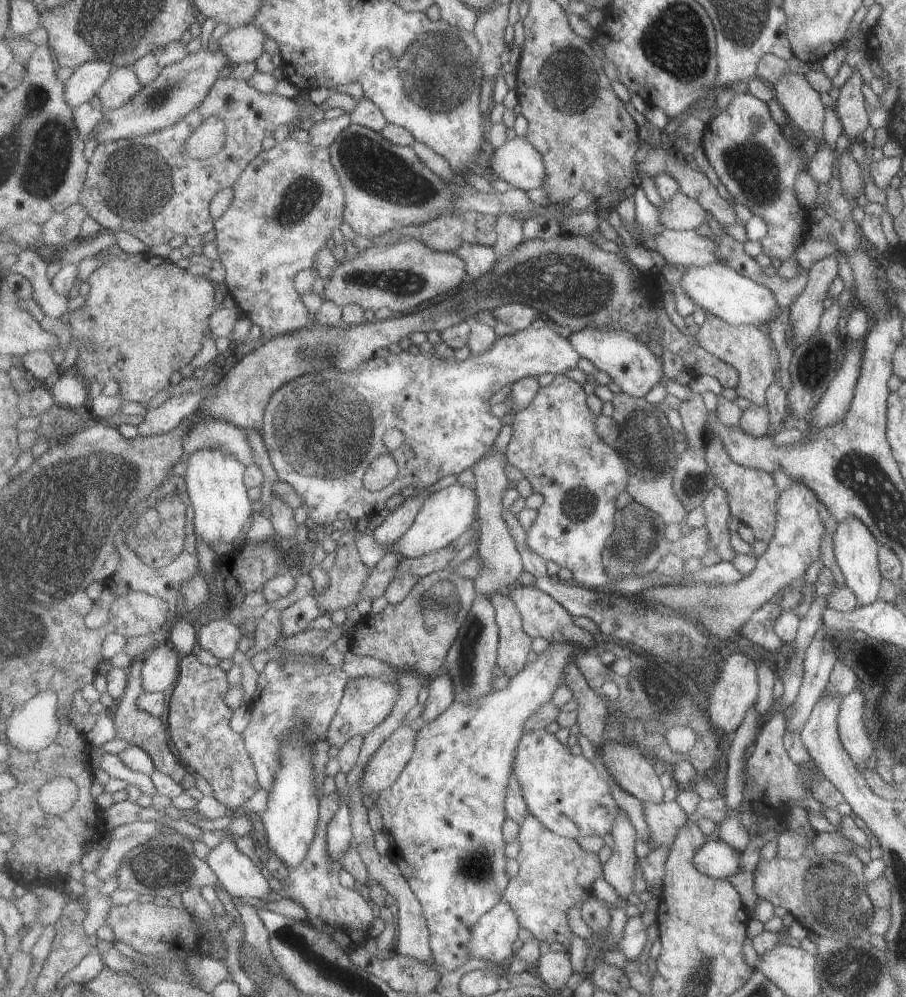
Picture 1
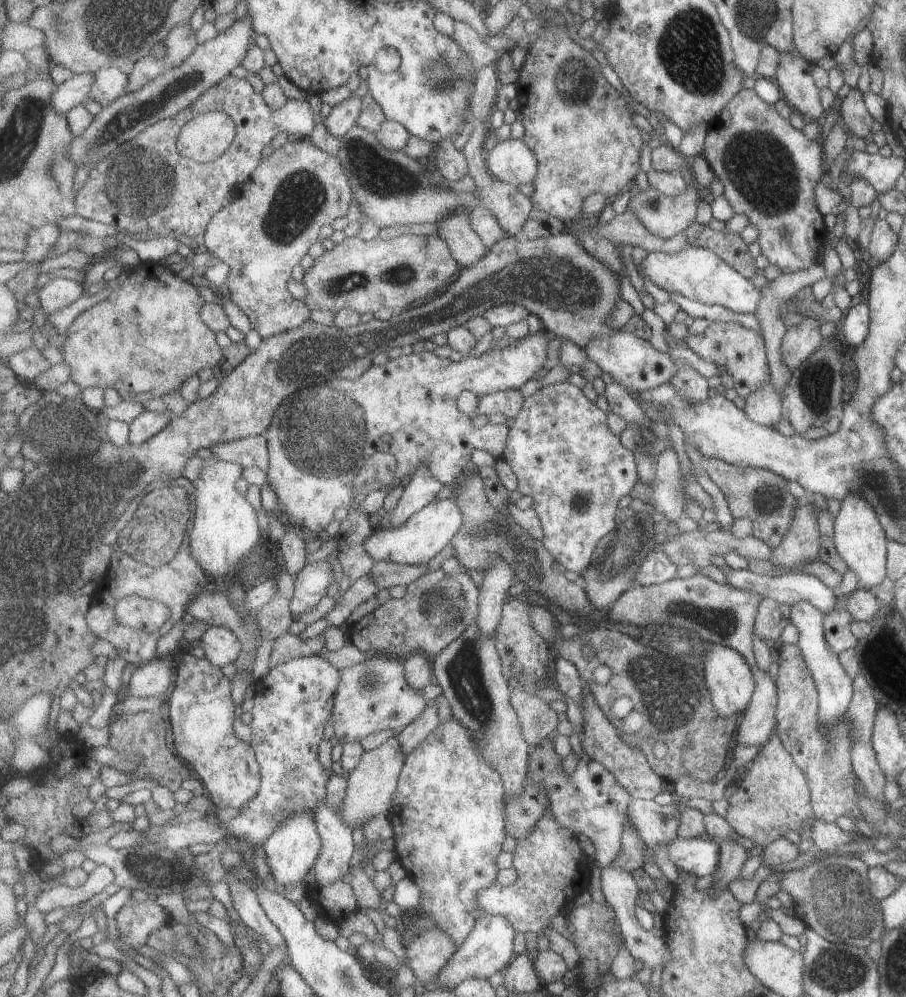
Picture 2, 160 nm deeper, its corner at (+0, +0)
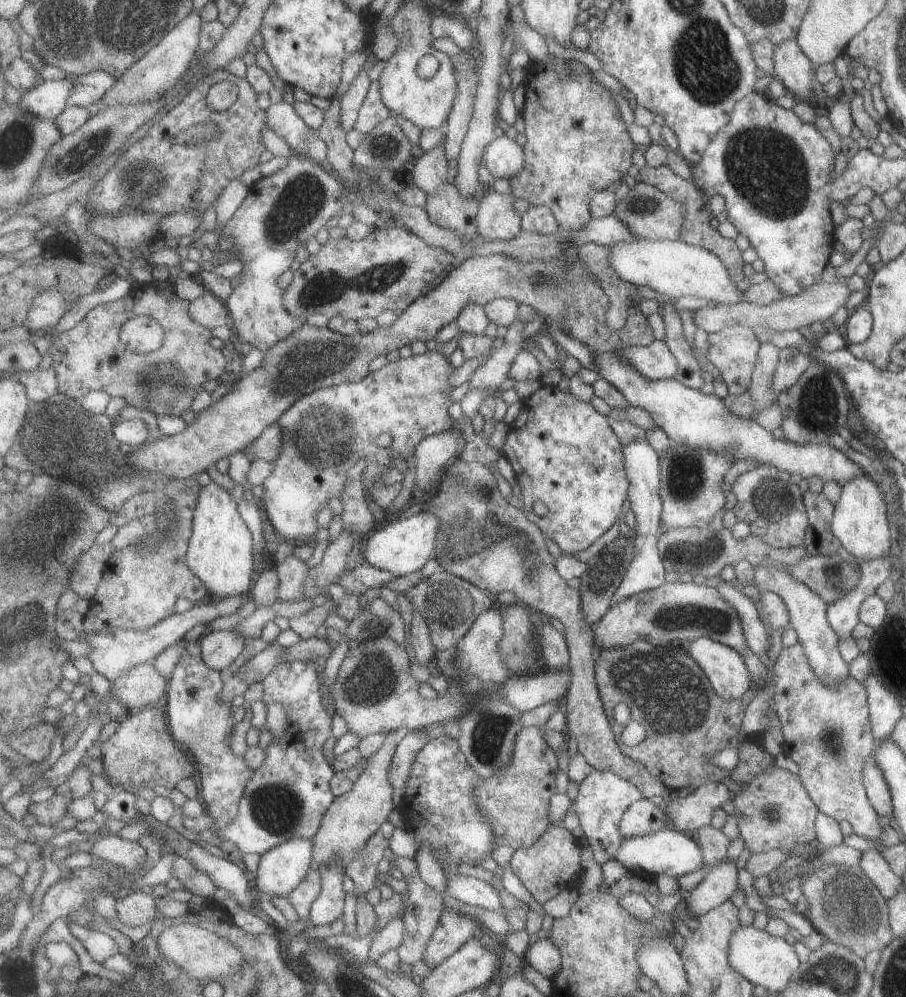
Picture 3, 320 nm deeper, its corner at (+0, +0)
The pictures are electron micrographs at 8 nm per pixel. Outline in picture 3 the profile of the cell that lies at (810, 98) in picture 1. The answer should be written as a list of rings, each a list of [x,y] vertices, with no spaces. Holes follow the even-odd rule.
[[[798,40],[776,45],[774,61],[774,76],[783,82],[797,101],[808,102],[815,64],[799,46]]]

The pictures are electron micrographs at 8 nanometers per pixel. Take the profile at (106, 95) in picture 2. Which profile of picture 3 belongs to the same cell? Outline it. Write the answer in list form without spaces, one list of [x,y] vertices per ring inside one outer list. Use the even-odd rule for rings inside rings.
[[[93,71],[84,75],[68,76],[68,78],[72,81],[68,104],[88,108],[91,104],[100,104],[102,96],[113,88],[117,80],[105,71]]]

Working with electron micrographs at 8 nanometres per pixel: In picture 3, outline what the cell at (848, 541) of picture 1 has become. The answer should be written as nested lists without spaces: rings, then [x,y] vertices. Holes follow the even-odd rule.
[[[873,474],[853,477],[843,483],[837,500],[834,502],[832,517],[830,518],[831,534],[840,542],[849,554],[859,562],[873,561],[887,557],[889,552],[889,531],[885,519],[885,500],[879,482],[873,480]]]

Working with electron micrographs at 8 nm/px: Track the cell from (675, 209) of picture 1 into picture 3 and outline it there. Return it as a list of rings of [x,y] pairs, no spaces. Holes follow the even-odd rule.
[[[635,182],[627,196],[617,203],[612,214],[621,219],[637,239],[676,241],[680,238],[683,222],[685,222],[685,212],[687,210],[682,202],[671,198],[667,193],[661,192],[650,184]]]

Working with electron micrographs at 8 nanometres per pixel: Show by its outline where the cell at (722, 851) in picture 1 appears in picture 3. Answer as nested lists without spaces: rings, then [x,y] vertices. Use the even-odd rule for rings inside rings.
[[[671,827],[650,835],[637,835],[624,841],[617,851],[615,860],[628,870],[645,870],[651,874],[668,874],[678,878],[703,873],[705,870],[704,850],[692,834]]]

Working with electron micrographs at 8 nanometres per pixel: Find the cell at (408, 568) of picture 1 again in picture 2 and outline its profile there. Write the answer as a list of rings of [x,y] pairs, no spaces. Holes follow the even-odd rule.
[[[378,561],[370,570],[370,577],[381,588],[397,585],[408,587],[427,572],[425,565],[404,565],[393,561]]]

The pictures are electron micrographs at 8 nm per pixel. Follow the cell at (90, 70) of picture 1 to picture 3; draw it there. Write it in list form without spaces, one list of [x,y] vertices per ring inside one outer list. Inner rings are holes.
[[[70,78],[43,81],[22,95],[20,108],[37,118],[54,120],[69,106],[68,96],[71,91]]]

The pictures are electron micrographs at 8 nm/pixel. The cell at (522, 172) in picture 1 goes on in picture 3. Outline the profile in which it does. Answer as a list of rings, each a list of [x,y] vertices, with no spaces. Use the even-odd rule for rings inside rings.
[[[506,135],[496,137],[490,142],[484,150],[482,159],[493,179],[510,179],[519,175],[526,161],[524,146]]]

